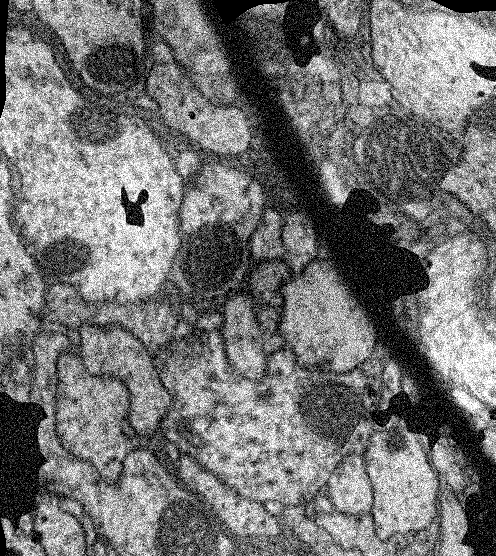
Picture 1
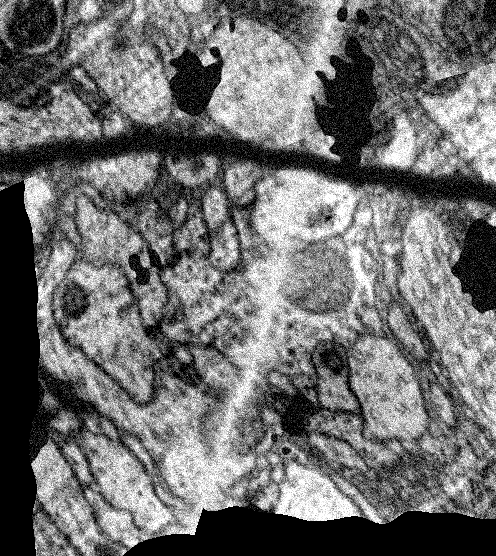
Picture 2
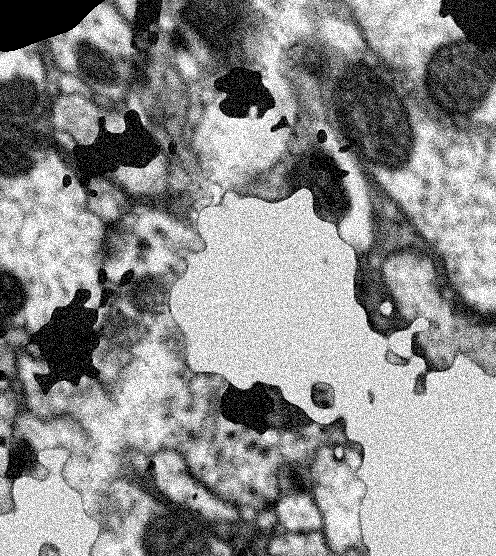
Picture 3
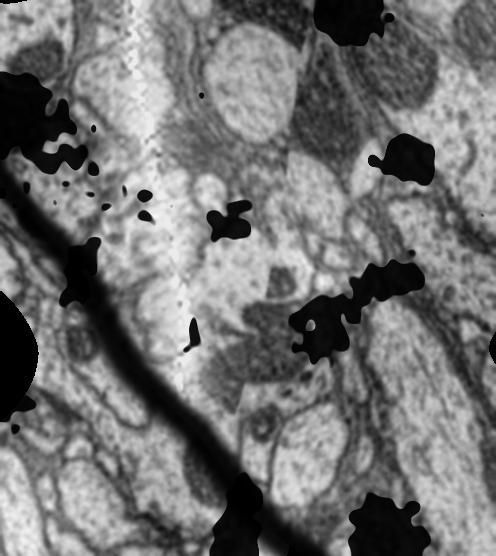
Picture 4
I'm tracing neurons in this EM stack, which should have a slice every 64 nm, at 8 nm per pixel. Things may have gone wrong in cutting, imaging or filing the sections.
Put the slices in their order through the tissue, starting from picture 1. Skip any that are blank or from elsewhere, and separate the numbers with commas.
1, 3, 2, 4

